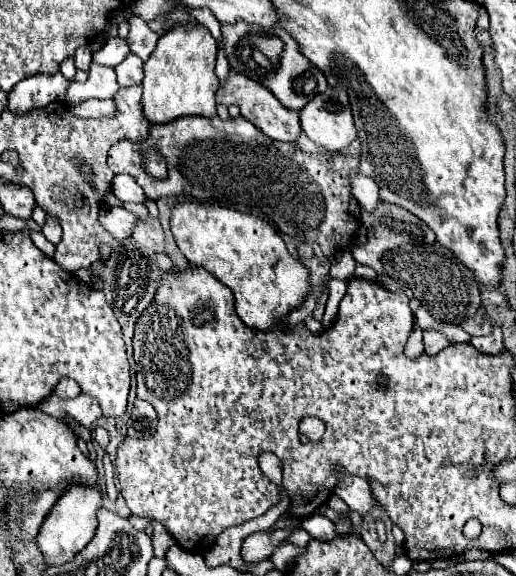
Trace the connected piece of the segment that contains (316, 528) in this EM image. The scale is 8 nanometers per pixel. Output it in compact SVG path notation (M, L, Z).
M312 515L310 519L304 519L302 521L302 527L314 537L314 539L320 539L320 541L332 541L338 537L336 533L336 525L324 517L324 515Z

